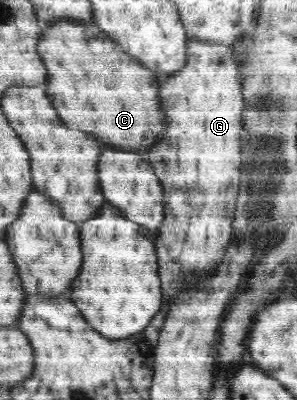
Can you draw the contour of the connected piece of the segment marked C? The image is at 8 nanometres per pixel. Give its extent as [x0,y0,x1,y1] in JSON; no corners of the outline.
[38,19,168,153]

